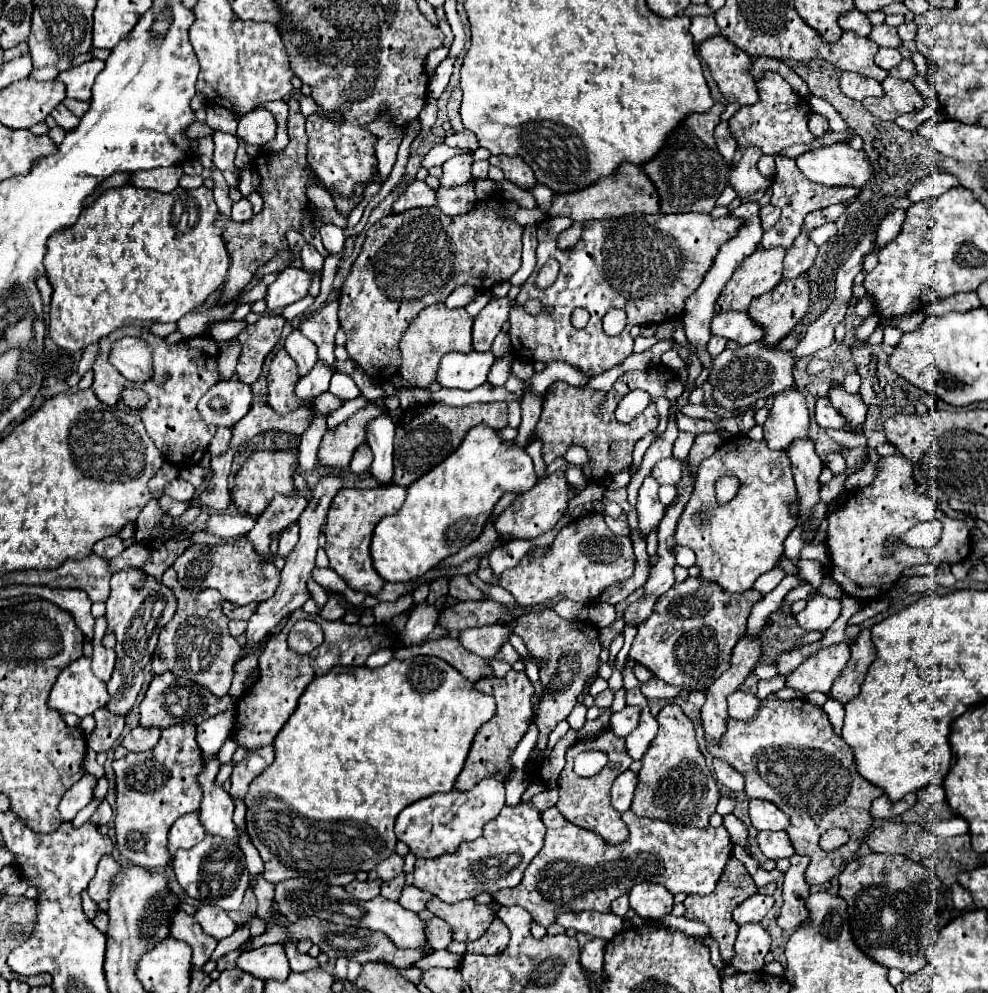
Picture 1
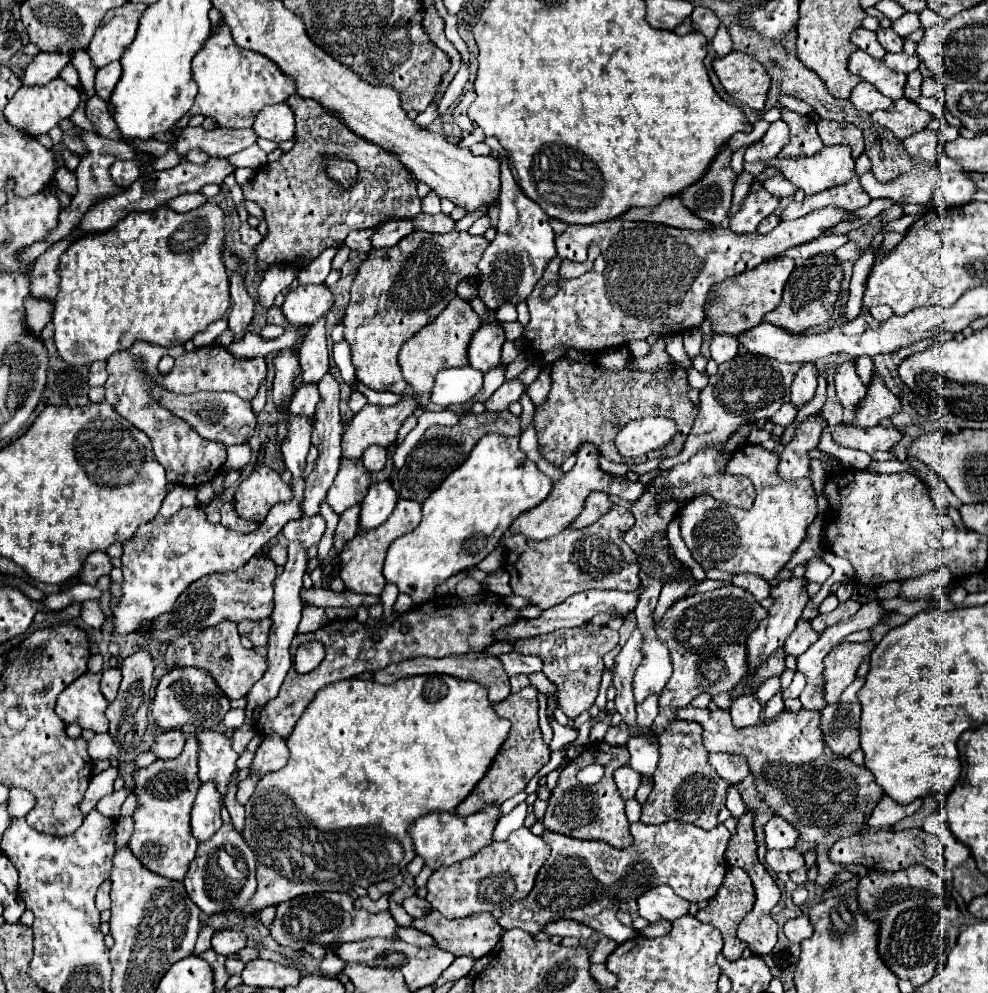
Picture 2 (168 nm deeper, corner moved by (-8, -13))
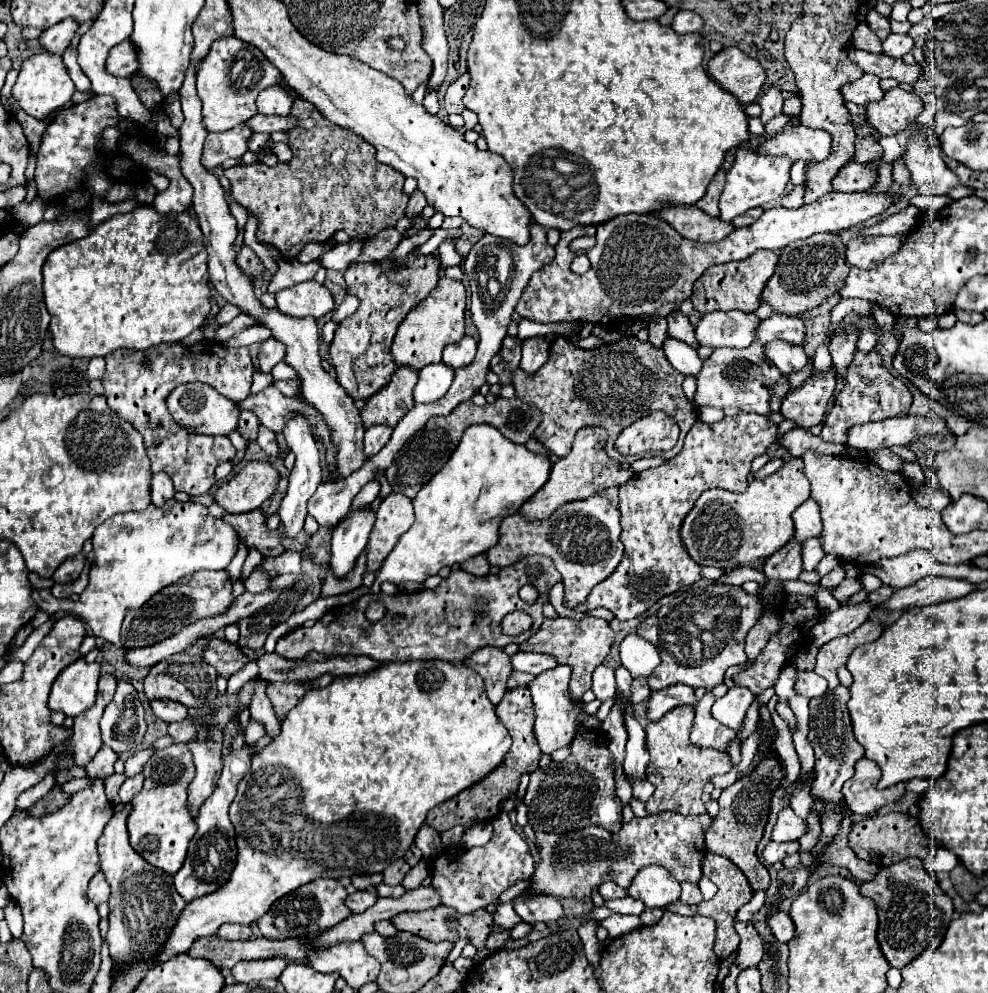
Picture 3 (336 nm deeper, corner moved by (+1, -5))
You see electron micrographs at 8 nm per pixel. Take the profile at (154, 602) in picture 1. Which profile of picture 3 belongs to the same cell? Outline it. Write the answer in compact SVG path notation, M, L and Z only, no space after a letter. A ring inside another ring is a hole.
M118 682L114 700L104 708L100 730L102 742L116 754L134 752L142 744L146 732L144 708L136 688L130 682Z

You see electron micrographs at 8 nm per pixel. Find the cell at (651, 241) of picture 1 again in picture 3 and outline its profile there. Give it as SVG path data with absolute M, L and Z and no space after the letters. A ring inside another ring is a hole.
M830 192L812 204L800 208L770 208L746 228L734 228L730 236L712 244L698 244L680 236L670 224L654 214L624 214L604 224L574 226L560 234L556 256L540 268L522 292L516 312L522 318L540 324L564 324L572 320L600 322L604 326L620 326L624 320L654 316L664 304L680 306L692 296L692 286L704 270L714 264L746 260L756 250L782 250L794 240L808 238L818 232L848 230L872 216L878 216L892 204L892 194L842 194ZM578 236L594 236L596 246L590 250L592 268L586 274L570 270L574 254L568 244Z

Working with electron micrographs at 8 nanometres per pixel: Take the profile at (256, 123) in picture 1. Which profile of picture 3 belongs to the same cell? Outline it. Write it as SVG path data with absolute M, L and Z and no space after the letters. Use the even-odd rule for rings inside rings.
M282 86L266 88L256 98L258 112L264 116L288 116L292 106L292 96Z

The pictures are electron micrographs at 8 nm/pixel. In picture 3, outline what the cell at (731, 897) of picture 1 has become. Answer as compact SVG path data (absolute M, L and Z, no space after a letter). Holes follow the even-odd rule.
M706 854L704 862L702 862L702 868L704 868L704 874L718 886L718 892L712 900L708 902L700 902L696 906L696 914L704 914L704 916L710 916L714 918L716 922L716 942L714 942L714 954L724 960L728 958L732 952L738 950L738 934L734 930L734 914L740 910L740 906L744 906L750 898L752 898L752 888L746 880L746 876L740 872L740 868L736 868L728 858L724 856L718 856L718 854ZM736 868L736 872L734 872Z

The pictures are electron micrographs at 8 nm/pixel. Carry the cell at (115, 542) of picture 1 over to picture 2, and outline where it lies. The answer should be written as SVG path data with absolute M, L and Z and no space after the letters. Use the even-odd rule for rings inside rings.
M93 552L93 554L87 556L87 560L85 560L85 568L77 574L77 582L95 586L95 582L99 580L99 576L109 574L111 568L113 568L113 566L111 566L109 556L107 556L105 552Z

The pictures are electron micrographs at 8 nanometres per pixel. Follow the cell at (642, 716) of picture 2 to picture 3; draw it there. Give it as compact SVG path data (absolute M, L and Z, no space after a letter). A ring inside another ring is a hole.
M634 680L632 682L632 702L646 702L650 698L650 688L646 684L646 680Z

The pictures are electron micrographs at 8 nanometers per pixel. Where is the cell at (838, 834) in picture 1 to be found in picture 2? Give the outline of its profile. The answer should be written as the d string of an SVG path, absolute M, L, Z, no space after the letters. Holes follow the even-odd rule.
M905 828L899 832L877 830L873 834L853 834L853 836L843 838L841 842L837 842L831 848L829 858L833 858L839 864L863 863L869 870L889 870L889 872L897 872L897 870L903 870L913 864L923 864L923 866L931 868L935 874L939 874L941 878L945 878L947 868L945 868L943 852L945 852L945 848L937 840L937 836L933 836L921 828Z

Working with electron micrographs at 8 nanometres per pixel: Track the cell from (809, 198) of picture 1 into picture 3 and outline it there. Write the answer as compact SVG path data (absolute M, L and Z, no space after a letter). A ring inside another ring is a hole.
M848 162L832 180L834 192L866 192L878 180L878 172L858 162Z

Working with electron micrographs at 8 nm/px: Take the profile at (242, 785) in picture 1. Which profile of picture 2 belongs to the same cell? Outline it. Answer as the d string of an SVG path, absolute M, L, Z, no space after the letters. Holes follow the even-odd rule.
M265 736L261 746L255 752L251 772L257 772L259 776L265 776L267 772L281 770L289 760L289 748L285 744L285 738L281 736Z

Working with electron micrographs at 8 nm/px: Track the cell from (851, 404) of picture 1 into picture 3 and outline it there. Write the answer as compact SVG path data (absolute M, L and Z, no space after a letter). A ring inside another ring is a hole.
M838 332L832 340L830 340L830 354L832 354L832 362L836 370L848 370L848 364L854 358L856 352L856 332Z

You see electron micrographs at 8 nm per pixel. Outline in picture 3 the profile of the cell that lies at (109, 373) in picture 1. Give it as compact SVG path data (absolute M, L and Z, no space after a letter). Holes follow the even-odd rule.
M202 340L194 346L160 344L156 348L150 348L148 352L120 352L120 360L116 360L116 352L110 352L106 360L108 366L102 376L102 386L108 406L142 434L146 454L152 462L152 472L166 472L172 478L174 488L178 492L188 492L192 496L208 492L216 482L214 468L230 460L236 454L236 450L230 444L228 436L202 436L178 426L174 418L168 414L164 400L178 384L184 382L206 382L236 403L248 398L254 376L254 364L250 360L248 348L228 348L214 340ZM144 354L150 360L150 366L146 368L142 366ZM130 362L136 362L142 368L142 372L136 378L132 378L132 398L130 380L124 374Z

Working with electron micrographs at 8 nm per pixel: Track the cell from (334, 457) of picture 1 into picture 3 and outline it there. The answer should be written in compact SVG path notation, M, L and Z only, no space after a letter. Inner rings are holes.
M398 368L392 376L392 380L376 392L372 398L368 398L366 406L362 408L360 416L364 420L364 428L370 428L374 424L384 424L394 428L404 416L414 406L412 390L418 382L418 372L412 368Z

